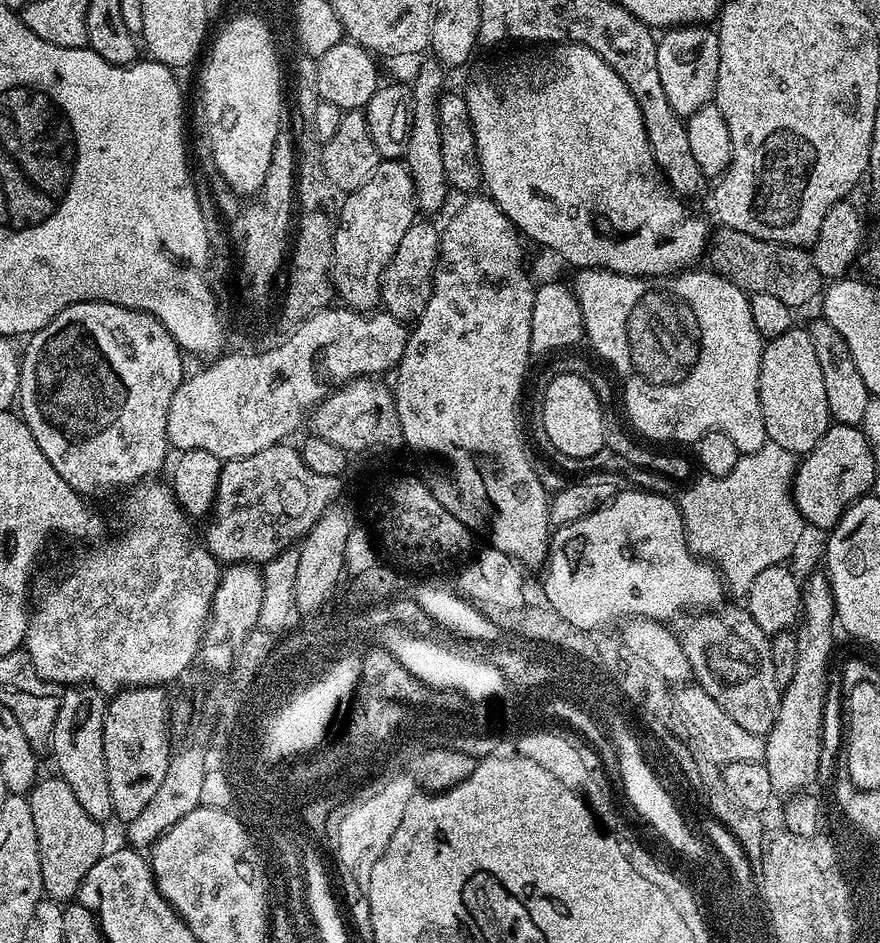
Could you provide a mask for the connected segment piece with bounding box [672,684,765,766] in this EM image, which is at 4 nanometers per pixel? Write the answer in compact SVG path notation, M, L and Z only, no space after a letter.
M686 684L679 687L673 695L673 711L678 712L678 718L682 722L687 734L689 743L697 752L699 759L705 763L723 766L730 762L758 761L763 763L765 758L765 737L751 734L748 730L739 726L726 710L710 698L697 684Z

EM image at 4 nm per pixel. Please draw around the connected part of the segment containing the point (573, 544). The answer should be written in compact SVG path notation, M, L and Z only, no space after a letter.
M621 490L594 514L583 516L565 528L556 528L550 536L544 570L543 599L548 600L563 617L568 616L576 624L593 625L597 630L604 630L607 624L625 618L672 622L670 620L679 612L719 609L726 597L726 585L716 567L690 550L679 503L673 497L671 500L656 492Z

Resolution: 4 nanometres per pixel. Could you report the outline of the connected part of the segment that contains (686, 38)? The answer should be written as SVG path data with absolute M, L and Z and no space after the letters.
M681 26L669 28L656 42L658 74L662 78L662 90L666 90L666 99L670 102L671 109L681 118L693 116L716 95L720 43L716 32L708 28L711 27Z

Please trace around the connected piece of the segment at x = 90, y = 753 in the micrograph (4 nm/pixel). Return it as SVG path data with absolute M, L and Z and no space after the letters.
M72 686L60 696L58 718L54 722L50 753L59 775L74 790L74 798L90 818L101 822L113 819L110 802L110 782L106 778L106 742L104 741L104 713L106 697L96 688Z

